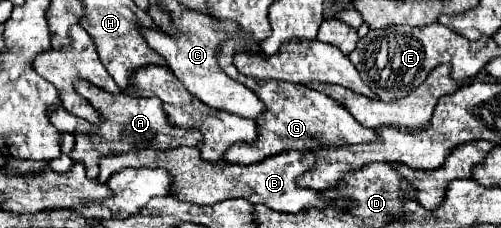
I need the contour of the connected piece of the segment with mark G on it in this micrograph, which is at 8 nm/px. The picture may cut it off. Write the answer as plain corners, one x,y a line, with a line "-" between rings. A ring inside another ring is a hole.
228,41
228,75
246,87
250,87
268,107
268,113
264,113
260,119
256,119
260,127
260,137
252,145
232,145
228,153
224,155
226,161
230,163
240,163
240,165
254,165
260,163
276,153
290,151
290,149
314,149
314,147
340,147
340,145
356,145
356,143
366,143
374,141
378,137
376,129
368,129
344,109
340,107
332,97
314,91
304,85
292,85
284,81
258,81
252,77
244,77
238,73
236,67
232,67
232,57
230,57
230,45
236,45
238,41

